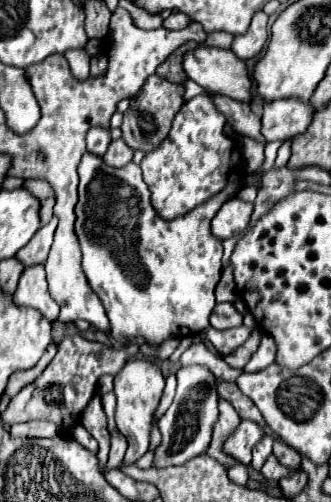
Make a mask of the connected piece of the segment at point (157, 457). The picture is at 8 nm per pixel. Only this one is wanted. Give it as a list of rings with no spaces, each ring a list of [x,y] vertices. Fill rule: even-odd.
[[[189,365],[177,371],[177,395],[167,413],[157,423],[161,431],[161,443],[153,449],[155,469],[181,465],[197,455],[203,455],[209,449],[213,425],[217,423],[219,417],[217,403],[219,403],[217,377],[205,365]]]

